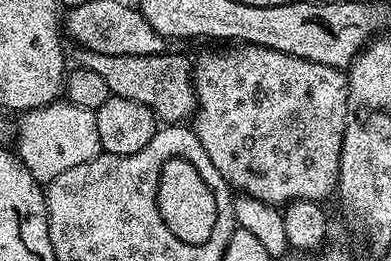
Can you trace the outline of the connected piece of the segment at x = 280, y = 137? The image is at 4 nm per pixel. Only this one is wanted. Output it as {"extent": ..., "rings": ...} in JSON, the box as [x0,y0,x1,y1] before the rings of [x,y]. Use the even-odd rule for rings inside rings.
{"extent":[192,44,348,207],"rings":[[[237,44],[233,53],[204,53],[195,58],[192,70],[192,86],[196,89],[196,112],[194,114],[194,132],[202,143],[206,155],[210,155],[210,163],[218,167],[222,179],[228,181],[229,186],[237,194],[262,199],[262,203],[270,203],[283,207],[289,201],[310,199],[321,203],[327,202],[327,197],[337,192],[338,171],[340,170],[340,156],[342,155],[342,139],[344,138],[344,124],[348,114],[348,75],[345,70],[326,67],[326,63],[310,63],[310,59],[298,59],[294,55],[286,55],[282,51],[267,49],[261,45]]]}

